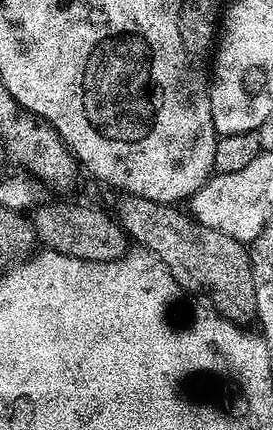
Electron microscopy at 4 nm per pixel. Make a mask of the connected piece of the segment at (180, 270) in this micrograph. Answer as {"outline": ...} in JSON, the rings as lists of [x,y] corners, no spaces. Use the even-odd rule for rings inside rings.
{"outline":[[[126,196],[121,200],[123,202],[116,216],[122,228],[133,241],[134,238],[138,241],[135,243],[139,247],[149,250],[166,265],[176,284],[183,287],[187,295],[203,294],[211,302],[209,305],[213,313],[221,314],[235,326],[246,328],[250,326],[249,322],[253,323],[257,319],[256,284],[252,276],[250,251],[243,243],[232,240],[232,236],[224,236],[224,232],[216,232],[216,228],[204,228],[204,224],[197,222],[185,209],[169,202],[153,202],[133,196]]]}

